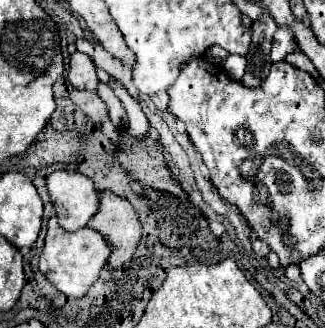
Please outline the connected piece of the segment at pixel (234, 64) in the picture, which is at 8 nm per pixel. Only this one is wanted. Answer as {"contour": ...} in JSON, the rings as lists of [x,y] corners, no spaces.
{"contour":[[[228,55],[224,61],[222,61],[224,69],[228,71],[228,75],[234,79],[234,81],[240,81],[240,77],[244,75],[244,67],[246,67],[246,59],[240,57],[240,55]]]}

